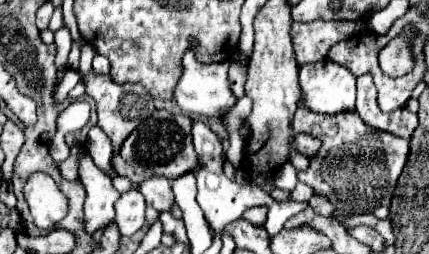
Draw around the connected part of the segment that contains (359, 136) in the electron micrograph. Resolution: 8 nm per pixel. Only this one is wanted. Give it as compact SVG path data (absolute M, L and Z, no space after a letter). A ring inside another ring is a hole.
M298 108L292 118L292 130L306 132L322 142L310 166L298 172L298 180L308 184L314 194L326 196L334 208L344 210L348 216L374 212L378 206L390 204L396 182L404 170L410 142L404 138L374 130L356 114L354 116L320 116L306 108Z

